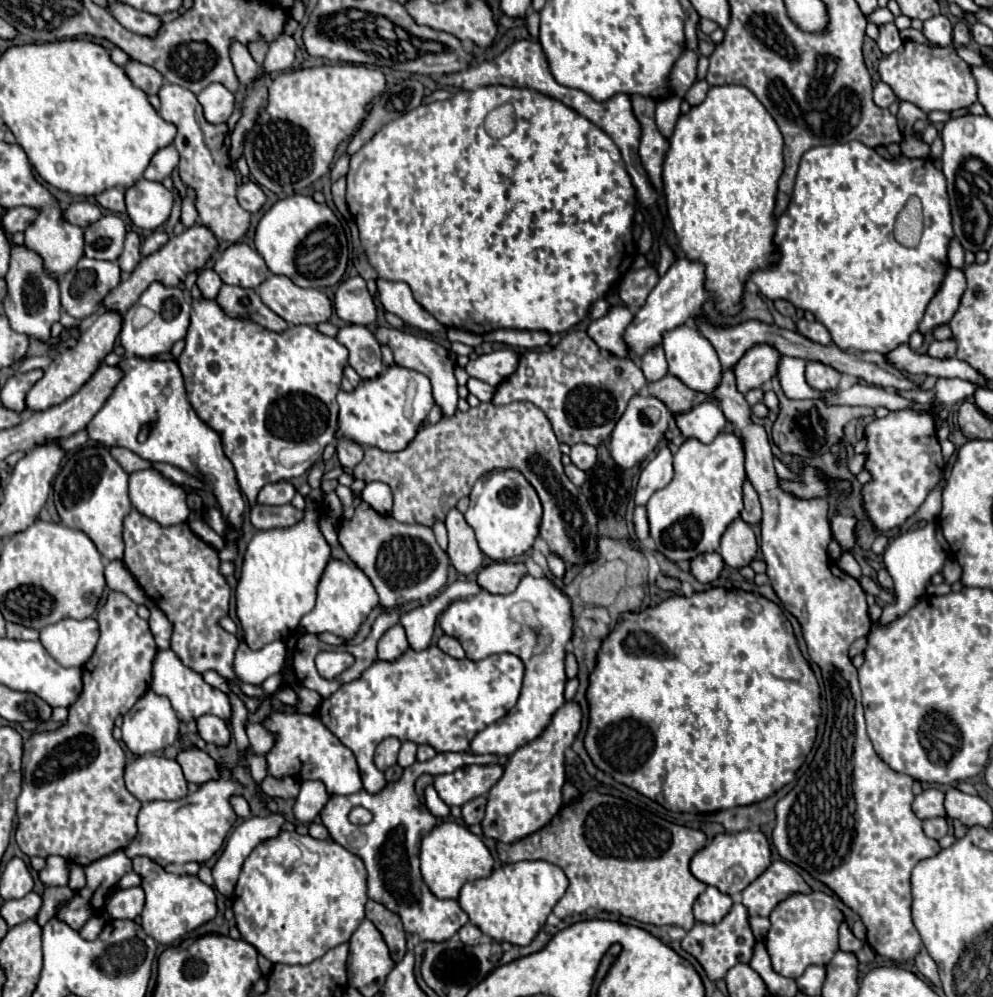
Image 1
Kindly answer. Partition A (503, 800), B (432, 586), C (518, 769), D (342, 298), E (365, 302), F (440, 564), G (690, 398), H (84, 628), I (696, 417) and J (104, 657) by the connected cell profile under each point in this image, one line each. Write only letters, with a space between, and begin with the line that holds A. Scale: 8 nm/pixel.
A C
B F
D E
G
H
I
J

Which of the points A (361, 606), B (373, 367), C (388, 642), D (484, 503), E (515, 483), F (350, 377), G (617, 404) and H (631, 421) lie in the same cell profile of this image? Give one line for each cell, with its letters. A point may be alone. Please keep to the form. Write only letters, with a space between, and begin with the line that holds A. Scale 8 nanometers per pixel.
A
B
C
D E
F
G
H

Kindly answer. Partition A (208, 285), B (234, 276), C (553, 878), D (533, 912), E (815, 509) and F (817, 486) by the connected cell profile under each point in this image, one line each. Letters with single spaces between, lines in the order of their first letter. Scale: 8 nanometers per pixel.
A
B
C D
E
F

